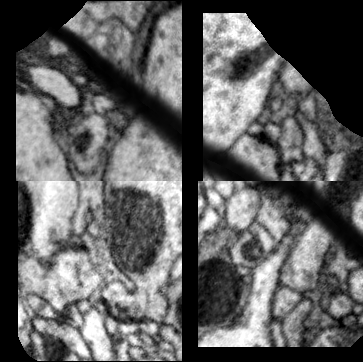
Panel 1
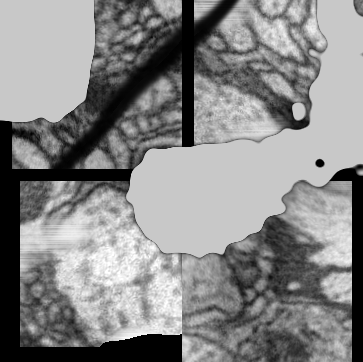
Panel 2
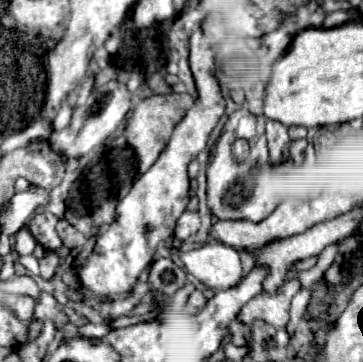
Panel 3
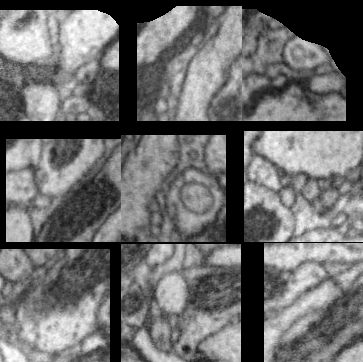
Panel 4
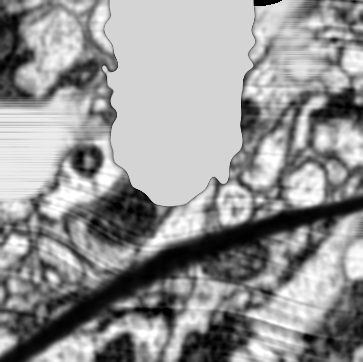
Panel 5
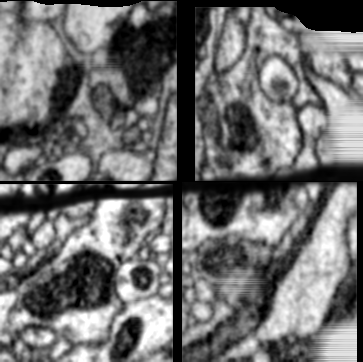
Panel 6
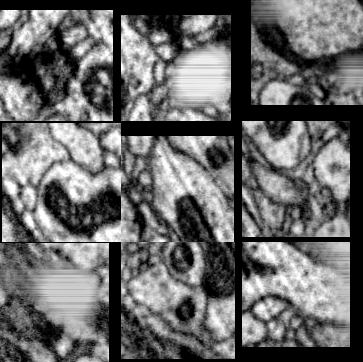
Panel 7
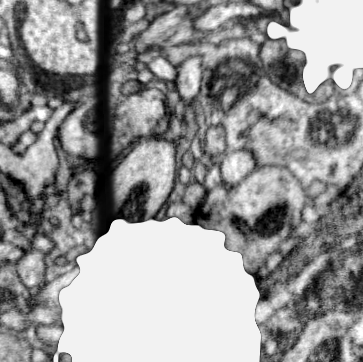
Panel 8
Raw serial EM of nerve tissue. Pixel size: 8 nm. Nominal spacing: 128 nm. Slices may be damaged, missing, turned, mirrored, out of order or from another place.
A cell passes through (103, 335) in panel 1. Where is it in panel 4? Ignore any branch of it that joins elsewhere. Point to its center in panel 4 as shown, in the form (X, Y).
(13, 229)

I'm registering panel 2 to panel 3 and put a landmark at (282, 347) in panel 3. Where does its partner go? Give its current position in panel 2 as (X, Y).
(205, 50)

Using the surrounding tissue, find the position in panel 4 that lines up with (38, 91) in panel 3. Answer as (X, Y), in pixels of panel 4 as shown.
(15, 111)

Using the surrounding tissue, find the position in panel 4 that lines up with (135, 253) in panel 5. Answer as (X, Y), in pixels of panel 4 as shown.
(100, 224)

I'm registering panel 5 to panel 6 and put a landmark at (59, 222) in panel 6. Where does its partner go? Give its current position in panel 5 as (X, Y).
(94, 261)

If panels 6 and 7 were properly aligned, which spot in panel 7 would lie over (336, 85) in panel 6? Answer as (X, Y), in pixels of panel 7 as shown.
(10, 32)

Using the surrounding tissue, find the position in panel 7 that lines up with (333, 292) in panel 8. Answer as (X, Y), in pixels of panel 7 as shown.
(3, 298)

